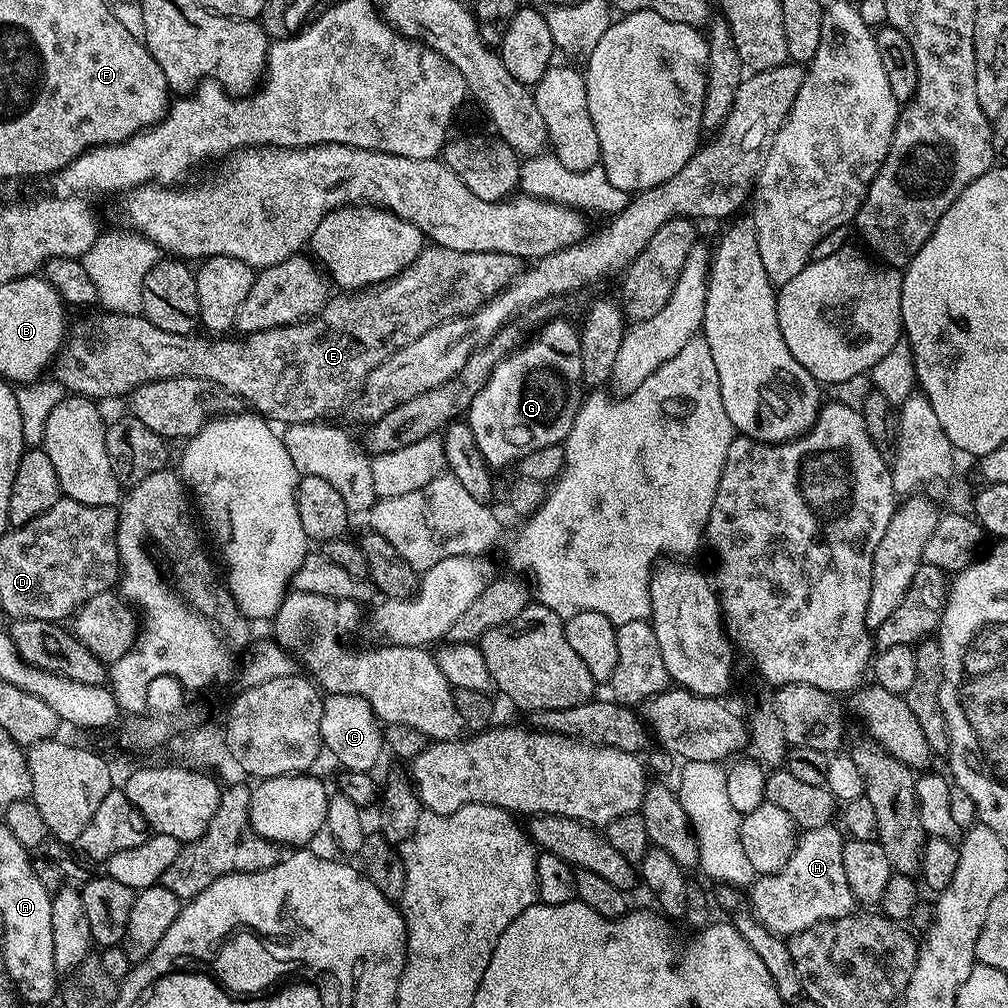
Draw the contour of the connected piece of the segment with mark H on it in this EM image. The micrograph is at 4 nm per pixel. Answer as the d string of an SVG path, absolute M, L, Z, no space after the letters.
M832 824L804 832L796 841L790 862L786 862L780 872L752 881L750 911L756 921L774 935L787 938L815 924L853 915L857 902L852 896L850 884L846 882L846 870L842 867L845 839L845 833Z

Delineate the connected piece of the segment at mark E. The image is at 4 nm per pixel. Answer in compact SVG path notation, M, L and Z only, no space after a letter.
M432 244L425 246L397 276L385 280L371 288L336 294L328 305L311 320L301 320L299 324L287 324L261 332L236 334L231 338L209 338L207 335L170 334L154 326L143 314L131 316L126 313L98 311L97 316L88 316L80 325L67 333L64 347L54 361L55 379L69 393L86 396L97 402L105 402L111 396L127 397L138 386L158 382L166 378L193 376L206 378L224 390L240 397L259 415L280 426L289 424L315 424L332 418L335 412L349 407L360 395L369 374L390 354L402 346L422 338L426 330L438 326L456 316L469 316L487 302L493 300L501 290L510 286L522 271L519 256L494 254L493 252L463 252L446 250Z

